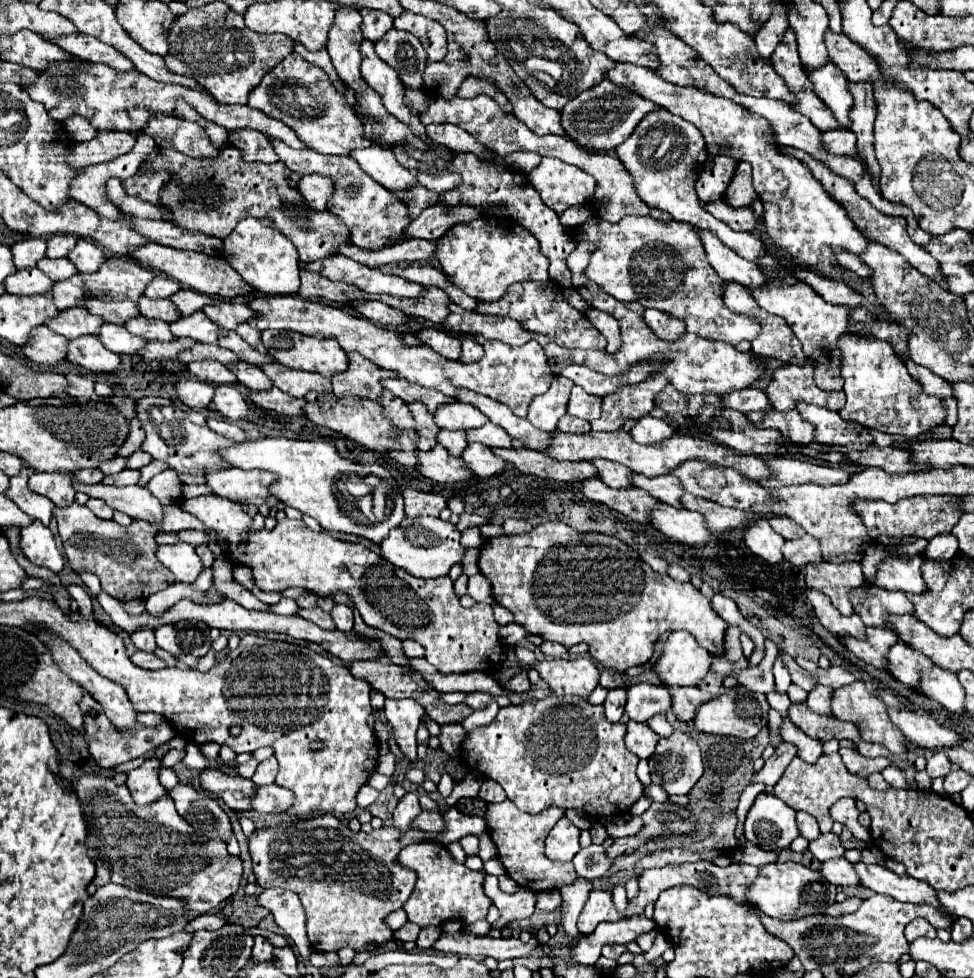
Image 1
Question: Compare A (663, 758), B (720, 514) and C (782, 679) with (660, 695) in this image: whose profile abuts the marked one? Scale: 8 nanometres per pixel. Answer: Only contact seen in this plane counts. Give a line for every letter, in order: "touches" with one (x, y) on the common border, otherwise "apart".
A: apart
B: apart
C: apart

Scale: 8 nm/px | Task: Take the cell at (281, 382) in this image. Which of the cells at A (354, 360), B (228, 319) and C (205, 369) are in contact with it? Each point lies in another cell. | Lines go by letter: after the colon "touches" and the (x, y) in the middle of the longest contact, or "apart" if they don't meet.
A: touches (331, 384)
B: apart
C: apart

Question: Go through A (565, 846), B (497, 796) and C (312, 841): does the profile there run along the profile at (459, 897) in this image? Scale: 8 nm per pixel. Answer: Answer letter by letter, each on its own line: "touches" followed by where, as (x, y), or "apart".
A: apart
B: apart
C: touches (411, 868)

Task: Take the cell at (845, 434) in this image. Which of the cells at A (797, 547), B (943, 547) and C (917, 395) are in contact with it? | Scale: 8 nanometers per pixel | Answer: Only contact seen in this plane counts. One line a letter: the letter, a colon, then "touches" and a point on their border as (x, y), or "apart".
A: apart
B: apart
C: touches (851, 421)

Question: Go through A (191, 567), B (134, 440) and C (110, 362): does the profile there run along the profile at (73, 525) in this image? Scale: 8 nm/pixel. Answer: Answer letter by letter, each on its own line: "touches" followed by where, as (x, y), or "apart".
A: touches (163, 564)
B: apart
C: apart

